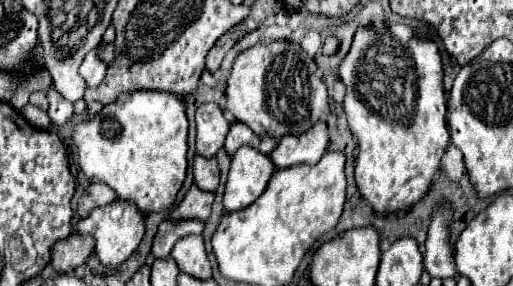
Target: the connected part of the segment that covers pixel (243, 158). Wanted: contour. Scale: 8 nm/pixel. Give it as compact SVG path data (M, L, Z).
M241 147L231 161L231 171L225 183L223 205L225 211L239 211L249 207L267 187L275 167L269 155L253 147Z

